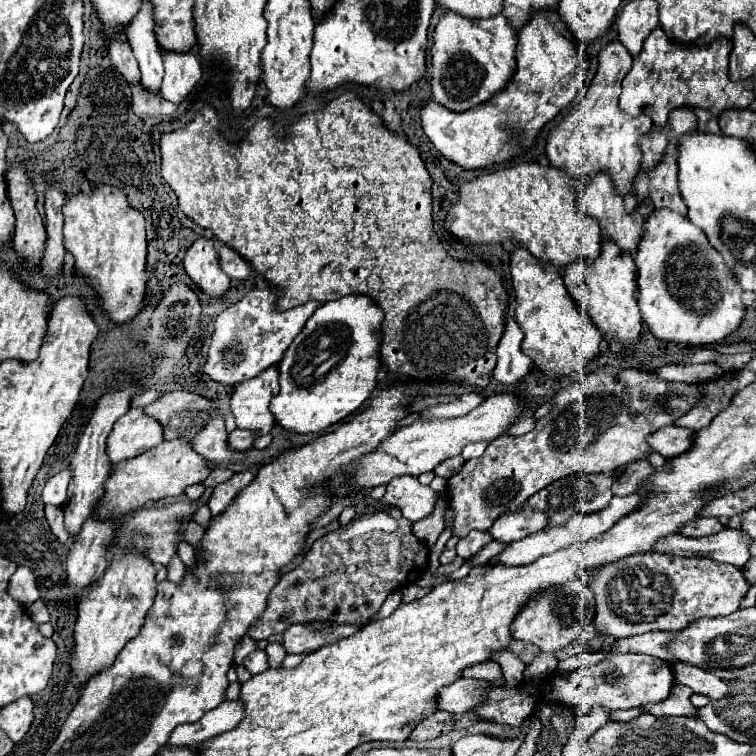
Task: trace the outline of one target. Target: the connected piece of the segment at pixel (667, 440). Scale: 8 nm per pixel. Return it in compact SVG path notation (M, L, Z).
M667 426L653 434L649 434L649 446L657 450L665 458L675 458L683 454L691 446L693 430L681 428L681 426Z

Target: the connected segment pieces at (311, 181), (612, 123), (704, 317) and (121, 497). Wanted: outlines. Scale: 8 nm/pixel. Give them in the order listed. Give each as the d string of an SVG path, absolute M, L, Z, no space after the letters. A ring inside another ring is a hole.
M345 90L337 98L325 102L319 110L299 116L297 122L293 124L279 124L273 118L261 118L249 128L249 132L239 144L225 140L225 136L219 132L217 126L221 118L217 116L217 110L211 104L205 104L203 108L195 112L193 120L181 130L161 134L161 140L159 140L159 148L163 156L161 174L165 182L175 190L179 198L179 208L185 212L185 216L189 216L201 228L211 228L219 242L237 250L243 258L251 262L257 274L263 274L271 284L283 290L283 298L277 304L279 310L295 308L299 304L305 304L307 300L317 300L323 304L323 302L335 300L335 294L337 296L369 294L385 312L381 362L387 366L391 374L397 374L397 378L419 378L419 380L429 380L429 378L461 380L477 388L485 388L489 384L489 376L497 362L495 348L505 330L507 292L501 284L499 274L491 268L491 264L483 260L471 260L471 262L461 260L459 262L457 258L449 256L449 252L439 242L433 230L433 214L431 214L431 184L433 182L419 156L419 148L413 142L409 142L407 136L387 130L387 126L383 124L383 118L375 114L353 90Z
M613 40L609 42L601 52L599 52L599 68L597 68L597 74L595 78L591 80L589 84L589 90L587 90L587 98L577 106L573 108L551 132L549 132L549 138L547 138L547 158L553 166L559 166L559 168L565 168L569 170L573 176L581 178L591 178L591 174L597 174L601 170L605 170L615 186L617 186L617 192L623 196L629 192L629 186L631 186L631 180L637 176L639 172L639 160L641 160L641 150L639 150L639 138L649 132L651 128L651 118L645 118L645 116L629 116L625 110L619 108L619 94L621 94L621 80L623 76L627 74L627 70L631 68L631 54L629 50L625 50L625 46L621 46L621 42Z
M659 208L649 214L643 224L641 240L637 244L635 264L639 270L639 310L647 328L667 342L677 342L685 346L707 346L719 344L729 336L743 318L745 306L741 300L741 286L729 266L723 262L721 254L709 244L703 230L699 230L687 216L673 212L669 208Z
M163 440L159 446L143 452L137 458L119 462L113 466L113 474L109 478L109 486L105 488L105 496L97 506L97 514L101 518L119 518L121 514L153 504L161 498L167 496L179 496L183 490L191 484L203 482L211 474L211 468L205 458L201 458L197 452L193 452L191 442L181 442L181 440Z

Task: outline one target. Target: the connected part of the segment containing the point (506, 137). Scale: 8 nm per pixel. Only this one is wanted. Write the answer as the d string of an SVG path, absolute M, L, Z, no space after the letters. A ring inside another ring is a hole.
M537 10L517 34L517 70L507 88L465 112L451 112L427 100L421 106L423 130L445 158L467 170L519 160L531 148L539 130L575 100L588 70L589 62L579 54L577 42L573 42L573 34L569 34L557 10Z

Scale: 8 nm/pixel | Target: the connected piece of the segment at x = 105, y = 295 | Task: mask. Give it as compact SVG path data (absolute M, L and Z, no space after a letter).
M97 184L87 194L67 194L65 206L65 248L75 256L75 268L97 288L99 304L115 322L131 320L143 306L145 296L145 218L129 206L129 198L117 186Z

